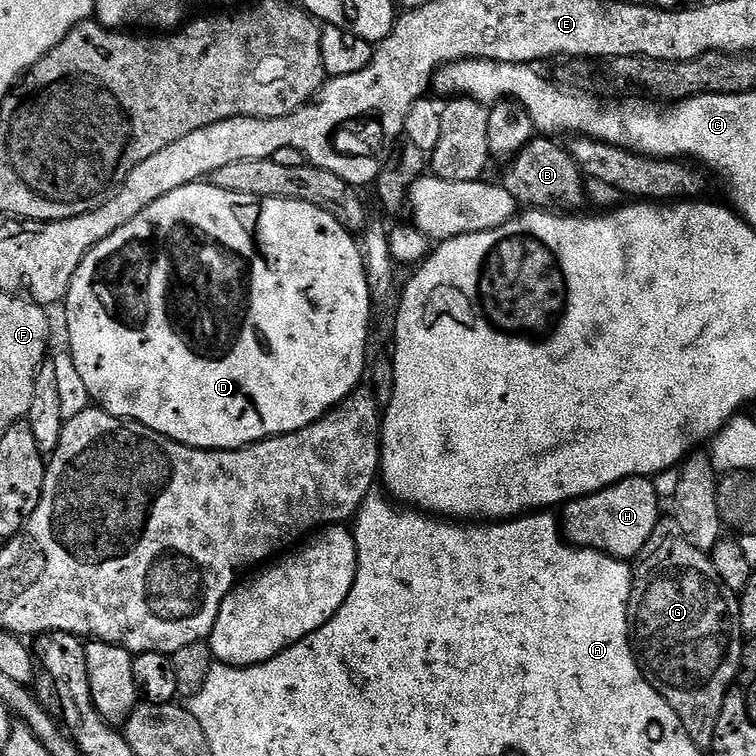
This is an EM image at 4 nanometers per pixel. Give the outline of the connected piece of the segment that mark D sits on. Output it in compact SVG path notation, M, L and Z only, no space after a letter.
M210 182L199 184L187 184L154 202L138 218L126 222L122 230L116 230L110 234L110 238L103 240L98 246L94 246L86 254L86 258L78 266L78 270L72 279L72 285L68 288L66 305L68 304L68 344L74 366L78 366L78 374L82 374L82 382L86 382L86 390L89 397L105 412L111 416L117 416L120 420L130 420L134 424L141 424L166 438L170 438L179 444L185 444L191 448L210 448L213 450L227 450L230 448L246 448L249 444L256 444L259 440L268 440L272 436L285 436L291 432L302 430L310 426L315 420L321 420L329 412L340 407L353 392L361 387L360 379L364 376L364 363L368 360L368 331L372 328L372 304L374 297L368 285L368 275L364 269L364 254L357 237L347 232L342 225L326 210L318 206L310 206L310 202L298 202L297 200L279 200L278 198L250 198L246 194L230 194L230 190L218 190Z

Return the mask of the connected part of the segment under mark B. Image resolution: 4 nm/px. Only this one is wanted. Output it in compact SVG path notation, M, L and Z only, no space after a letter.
M534 138L527 147L520 152L519 156L511 161L512 169L508 172L506 187L512 192L513 197L521 205L532 210L559 210L568 214L573 210L580 210L586 204L586 180L582 175L580 167L572 157L571 151L567 147L559 148L557 141L552 138Z

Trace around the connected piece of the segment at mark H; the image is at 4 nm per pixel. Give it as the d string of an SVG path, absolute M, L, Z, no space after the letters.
M632 476L563 505L565 537L577 548L592 548L616 560L635 561L635 556L651 542L660 524L660 496L652 484L655 483L647 476Z

